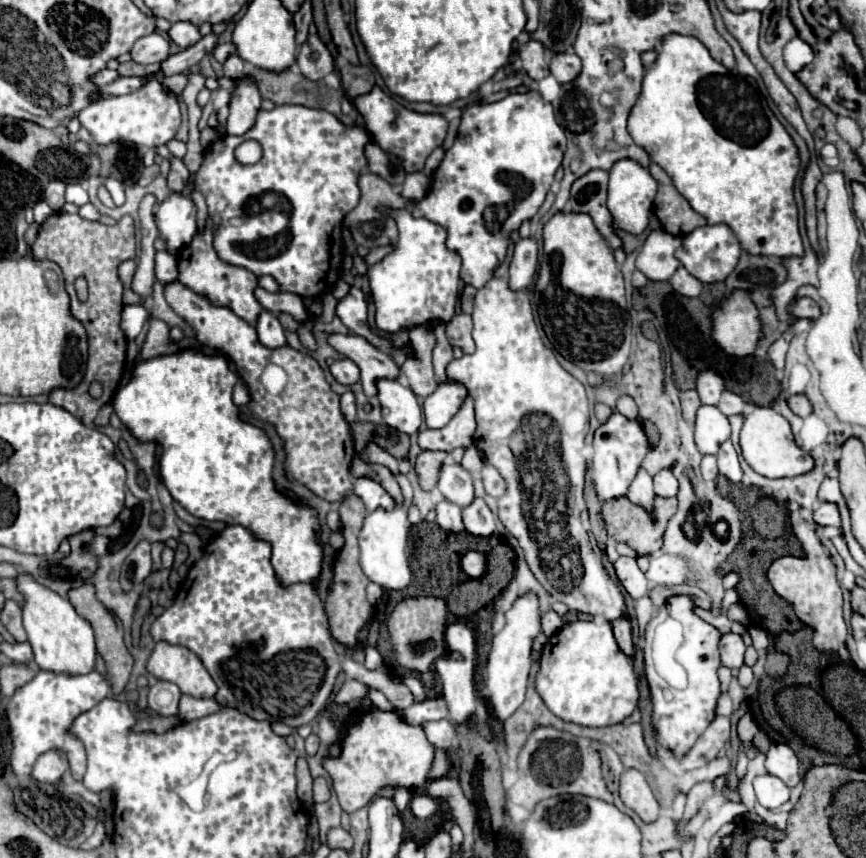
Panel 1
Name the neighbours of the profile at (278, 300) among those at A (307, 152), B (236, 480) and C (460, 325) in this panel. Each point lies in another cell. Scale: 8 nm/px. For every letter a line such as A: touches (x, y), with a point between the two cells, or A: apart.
A: touches (292, 293)
B: apart
C: apart

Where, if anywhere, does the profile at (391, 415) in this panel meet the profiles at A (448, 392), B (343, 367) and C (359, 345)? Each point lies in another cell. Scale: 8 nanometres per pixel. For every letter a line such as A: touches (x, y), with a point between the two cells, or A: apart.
A: touches (422, 412)
B: apart
C: touches (382, 379)

